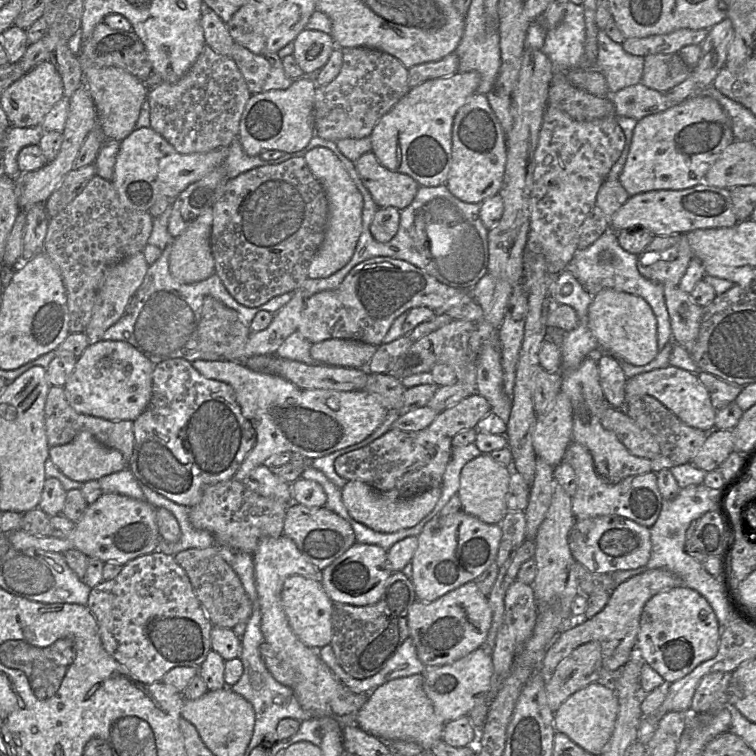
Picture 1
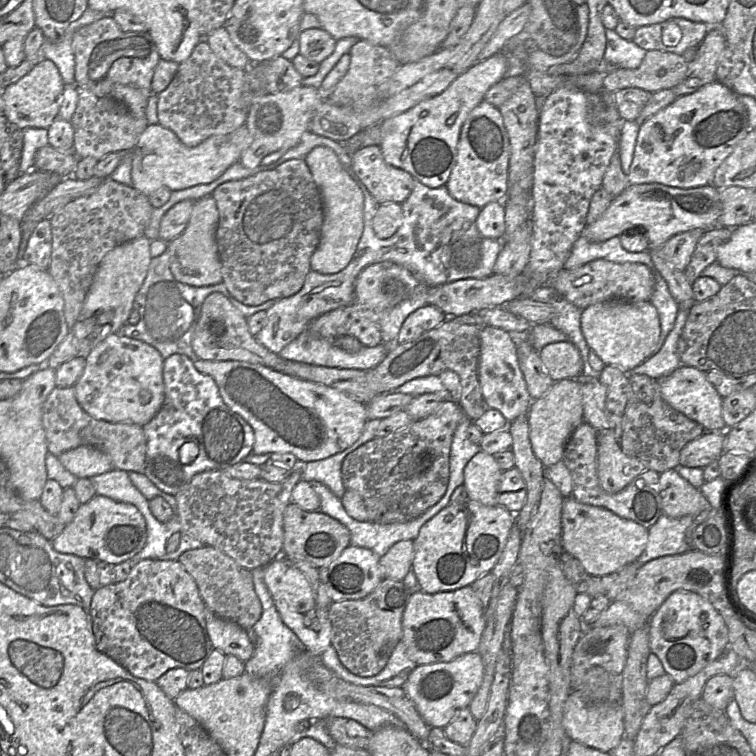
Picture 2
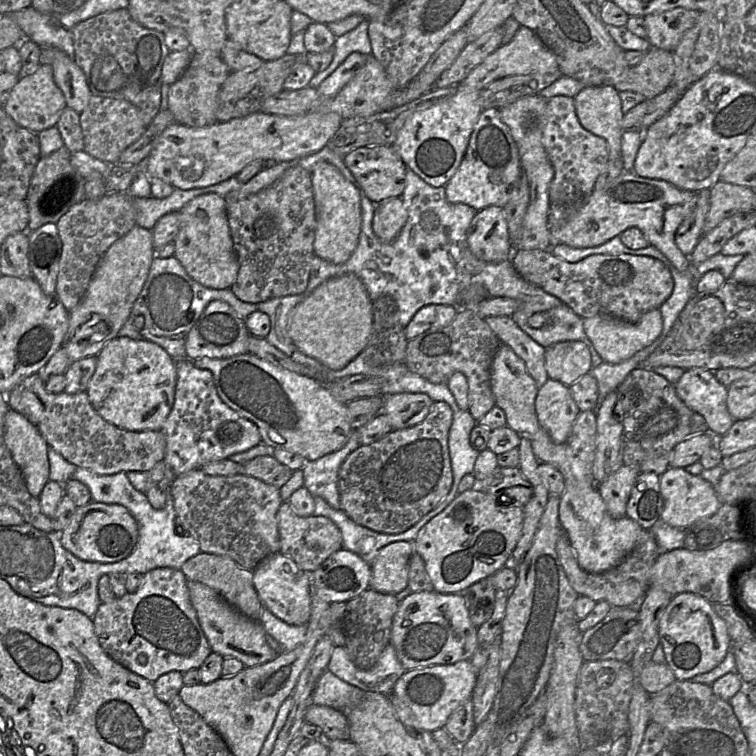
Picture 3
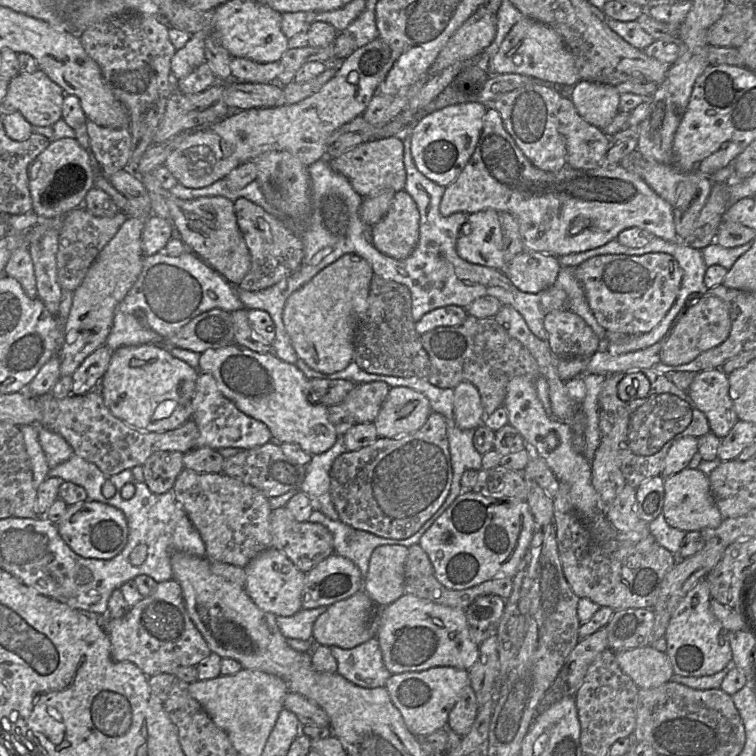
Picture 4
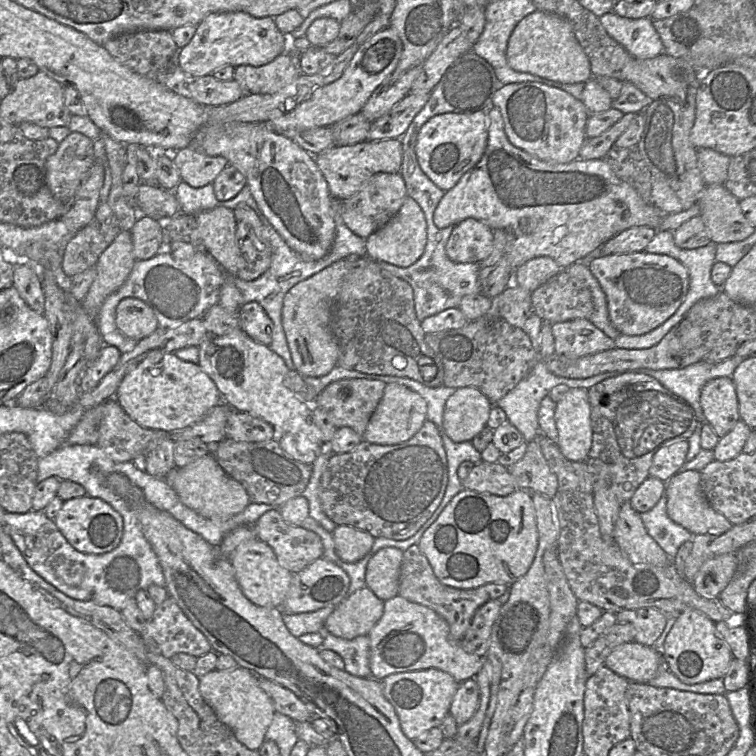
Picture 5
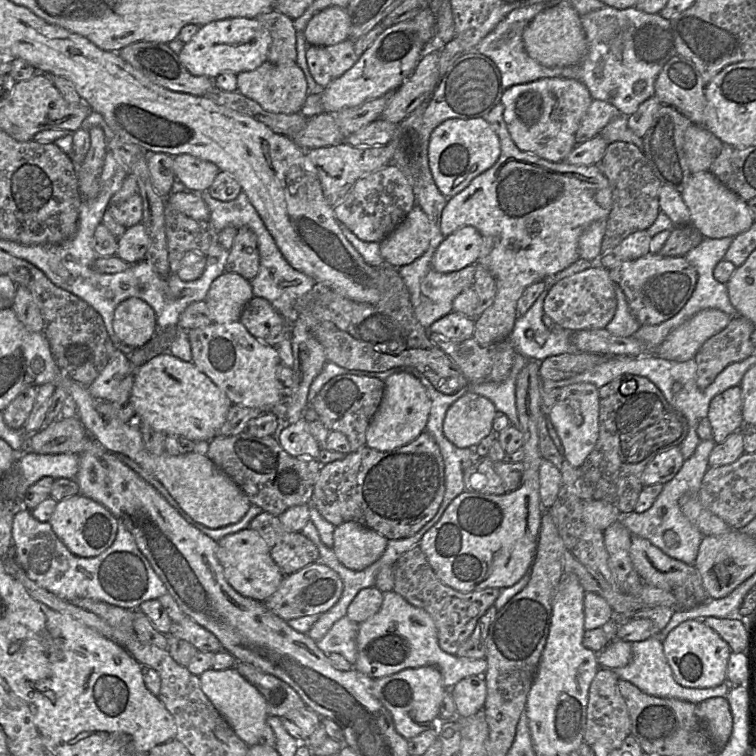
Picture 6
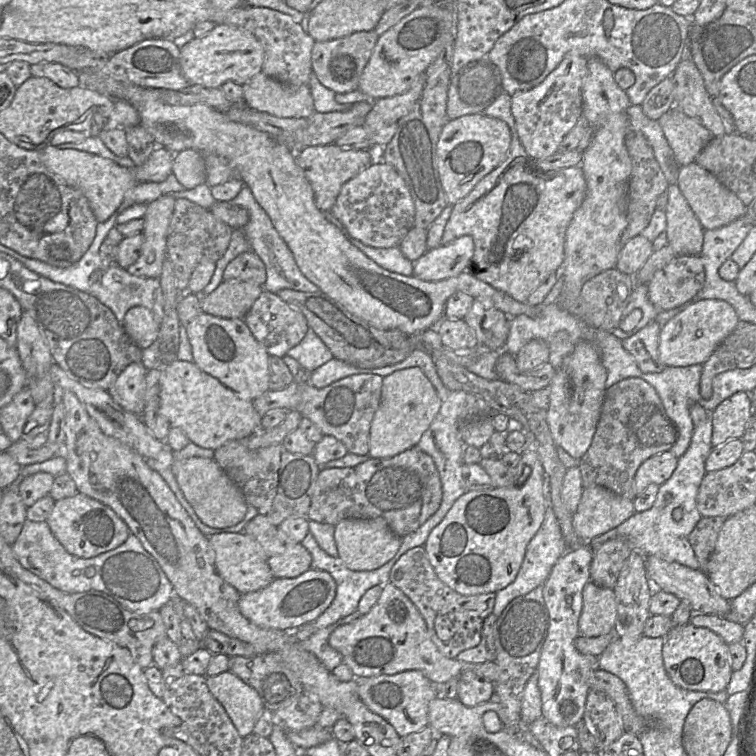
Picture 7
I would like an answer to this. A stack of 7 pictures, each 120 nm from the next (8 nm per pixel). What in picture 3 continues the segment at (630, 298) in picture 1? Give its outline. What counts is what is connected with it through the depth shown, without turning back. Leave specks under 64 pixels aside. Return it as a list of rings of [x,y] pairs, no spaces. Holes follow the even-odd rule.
[[[658,309],[648,311],[636,322],[597,315],[583,318],[583,327],[591,345],[602,361],[609,364],[620,364],[651,345],[659,337],[662,331],[662,317]]]

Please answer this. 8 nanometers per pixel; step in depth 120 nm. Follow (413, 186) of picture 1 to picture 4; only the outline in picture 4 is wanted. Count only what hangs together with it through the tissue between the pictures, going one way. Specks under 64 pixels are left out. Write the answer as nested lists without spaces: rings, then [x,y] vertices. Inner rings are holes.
[[[401,137],[379,139],[360,144],[330,160],[331,168],[345,176],[361,197],[370,197],[384,190],[404,190],[406,170],[404,166],[404,143]]]

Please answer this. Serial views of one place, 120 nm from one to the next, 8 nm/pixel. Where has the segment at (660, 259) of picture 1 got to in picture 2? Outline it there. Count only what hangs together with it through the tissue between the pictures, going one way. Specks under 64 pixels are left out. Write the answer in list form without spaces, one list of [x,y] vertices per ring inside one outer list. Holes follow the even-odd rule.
[[[695,229],[677,234],[654,251],[657,251],[657,255],[675,269],[685,271],[695,247],[704,233],[703,230]]]

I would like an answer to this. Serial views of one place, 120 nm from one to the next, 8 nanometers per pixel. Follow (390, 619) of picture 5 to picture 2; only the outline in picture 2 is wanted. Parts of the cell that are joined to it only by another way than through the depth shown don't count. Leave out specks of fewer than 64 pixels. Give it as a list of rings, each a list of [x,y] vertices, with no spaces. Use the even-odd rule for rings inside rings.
[[[471,586],[435,594],[415,590],[403,612],[402,642],[408,658],[417,666],[449,663],[463,654],[477,651],[485,627],[485,607]]]

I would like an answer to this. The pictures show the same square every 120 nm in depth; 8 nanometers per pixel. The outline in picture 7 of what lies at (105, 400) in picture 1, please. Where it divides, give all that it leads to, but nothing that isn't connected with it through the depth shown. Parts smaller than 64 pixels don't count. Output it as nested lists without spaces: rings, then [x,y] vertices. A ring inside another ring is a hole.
[[[176,359],[161,367],[160,387],[160,412],[168,419],[171,427],[181,429],[190,442],[200,447],[216,450],[230,441],[247,438],[261,430],[262,416],[255,410],[253,400],[241,398],[194,362]]]

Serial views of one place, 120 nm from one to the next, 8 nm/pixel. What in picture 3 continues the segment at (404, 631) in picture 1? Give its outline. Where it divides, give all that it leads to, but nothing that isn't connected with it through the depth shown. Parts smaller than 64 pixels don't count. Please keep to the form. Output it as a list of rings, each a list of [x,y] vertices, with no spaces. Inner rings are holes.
[[[369,588],[346,603],[343,618],[346,637],[344,647],[351,661],[359,669],[373,668],[384,649],[390,644],[392,621],[398,605],[399,600],[396,595],[380,593]]]

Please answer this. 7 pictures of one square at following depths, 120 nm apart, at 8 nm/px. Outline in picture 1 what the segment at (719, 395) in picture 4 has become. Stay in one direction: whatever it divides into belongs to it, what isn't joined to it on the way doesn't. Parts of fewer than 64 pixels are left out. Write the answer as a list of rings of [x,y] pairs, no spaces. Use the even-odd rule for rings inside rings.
[[[668,366],[642,373],[630,378],[626,382],[625,402],[634,402],[639,397],[649,395],[661,402],[686,425],[710,432],[715,429],[717,410],[713,407],[709,392],[699,380],[697,373]]]

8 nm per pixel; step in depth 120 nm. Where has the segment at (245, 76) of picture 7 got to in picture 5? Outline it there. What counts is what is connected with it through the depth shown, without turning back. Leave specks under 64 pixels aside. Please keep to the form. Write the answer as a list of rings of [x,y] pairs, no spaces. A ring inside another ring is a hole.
[[[216,12],[207,15],[198,25],[191,41],[178,55],[178,64],[184,72],[194,77],[211,75],[215,70],[223,66],[249,65],[260,67],[273,61],[277,56],[288,53],[292,56],[295,49],[292,46],[290,35],[282,34],[272,17],[256,18],[245,12]]]

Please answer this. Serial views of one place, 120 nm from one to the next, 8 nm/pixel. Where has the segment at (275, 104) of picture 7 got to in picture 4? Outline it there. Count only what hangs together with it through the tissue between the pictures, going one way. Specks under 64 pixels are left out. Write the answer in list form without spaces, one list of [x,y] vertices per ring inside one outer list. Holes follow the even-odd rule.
[[[233,57],[230,62],[232,78],[242,83],[275,83],[283,66],[279,61],[259,63],[246,58]]]

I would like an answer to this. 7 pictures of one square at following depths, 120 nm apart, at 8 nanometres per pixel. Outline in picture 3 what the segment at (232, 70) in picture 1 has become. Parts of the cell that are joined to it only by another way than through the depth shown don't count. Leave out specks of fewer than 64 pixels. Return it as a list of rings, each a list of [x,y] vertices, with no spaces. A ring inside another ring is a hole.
[[[193,52],[186,70],[169,87],[167,109],[173,114],[175,123],[188,127],[205,127],[217,122],[219,91],[231,72],[221,55],[213,52]]]

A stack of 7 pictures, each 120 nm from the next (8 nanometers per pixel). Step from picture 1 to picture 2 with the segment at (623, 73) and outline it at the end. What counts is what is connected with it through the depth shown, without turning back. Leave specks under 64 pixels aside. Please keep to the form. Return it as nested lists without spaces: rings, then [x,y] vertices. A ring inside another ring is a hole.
[[[606,29],[604,64],[611,69],[636,69],[645,57],[646,50],[632,40],[621,38],[615,30]]]

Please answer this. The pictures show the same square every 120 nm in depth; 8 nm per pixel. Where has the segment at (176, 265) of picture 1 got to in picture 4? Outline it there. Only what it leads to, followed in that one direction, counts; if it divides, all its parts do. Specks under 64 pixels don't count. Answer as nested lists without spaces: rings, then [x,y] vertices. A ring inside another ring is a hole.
[[[153,171],[139,176],[148,193],[163,198],[178,237],[191,251],[219,273],[229,284],[238,286],[250,269],[250,253],[237,225],[234,204],[223,196],[204,196],[190,200],[175,197],[162,188]]]

